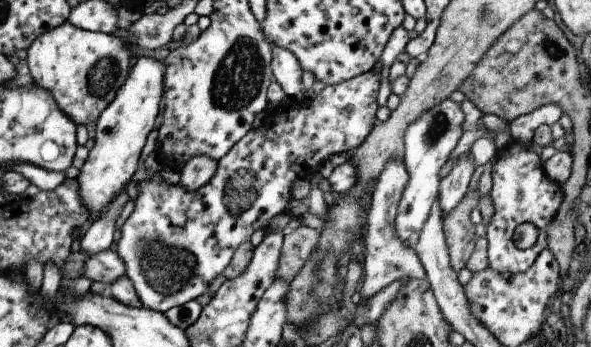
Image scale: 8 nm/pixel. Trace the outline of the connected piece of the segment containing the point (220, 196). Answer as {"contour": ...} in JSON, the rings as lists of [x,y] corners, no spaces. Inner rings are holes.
{"contour":[[[370,70],[366,73],[357,75],[352,79],[340,82],[339,84],[326,85],[326,87],[323,87],[323,89],[319,91],[318,95],[315,95],[315,97],[313,96],[312,98],[305,96],[303,100],[297,100],[286,97],[277,105],[277,107],[275,107],[275,110],[271,112],[270,115],[267,115],[260,127],[257,129],[252,128],[248,133],[245,133],[245,135],[233,145],[233,148],[229,149],[229,152],[216,162],[217,166],[211,180],[204,187],[201,187],[196,191],[189,192],[183,190],[182,186],[179,186],[178,184],[171,186],[163,183],[159,175],[159,172],[163,167],[159,165],[158,160],[154,157],[153,153],[145,160],[141,159],[138,168],[150,170],[152,172],[152,177],[149,181],[138,182],[140,191],[135,199],[133,211],[131,211],[129,217],[127,217],[123,225],[121,225],[119,230],[121,238],[117,242],[117,247],[115,247],[115,253],[124,264],[125,275],[131,281],[141,306],[149,310],[164,313],[170,308],[184,305],[186,302],[195,300],[196,297],[205,294],[211,281],[222,273],[225,270],[225,267],[230,263],[235,249],[237,249],[241,243],[250,242],[251,235],[256,230],[263,230],[263,227],[267,225],[267,221],[269,221],[273,215],[281,213],[281,211],[287,207],[287,203],[292,199],[291,185],[298,179],[297,174],[300,173],[304,167],[317,168],[318,165],[325,161],[325,159],[328,159],[328,157],[352,152],[355,151],[356,148],[359,148],[361,143],[364,143],[365,137],[369,134],[369,131],[371,131],[377,122],[375,116],[378,108],[376,96],[378,95],[379,80],[380,75],[375,70]]]}

